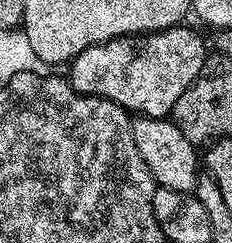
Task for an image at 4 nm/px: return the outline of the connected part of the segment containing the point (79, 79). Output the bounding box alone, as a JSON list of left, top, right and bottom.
[67,23,207,118]

